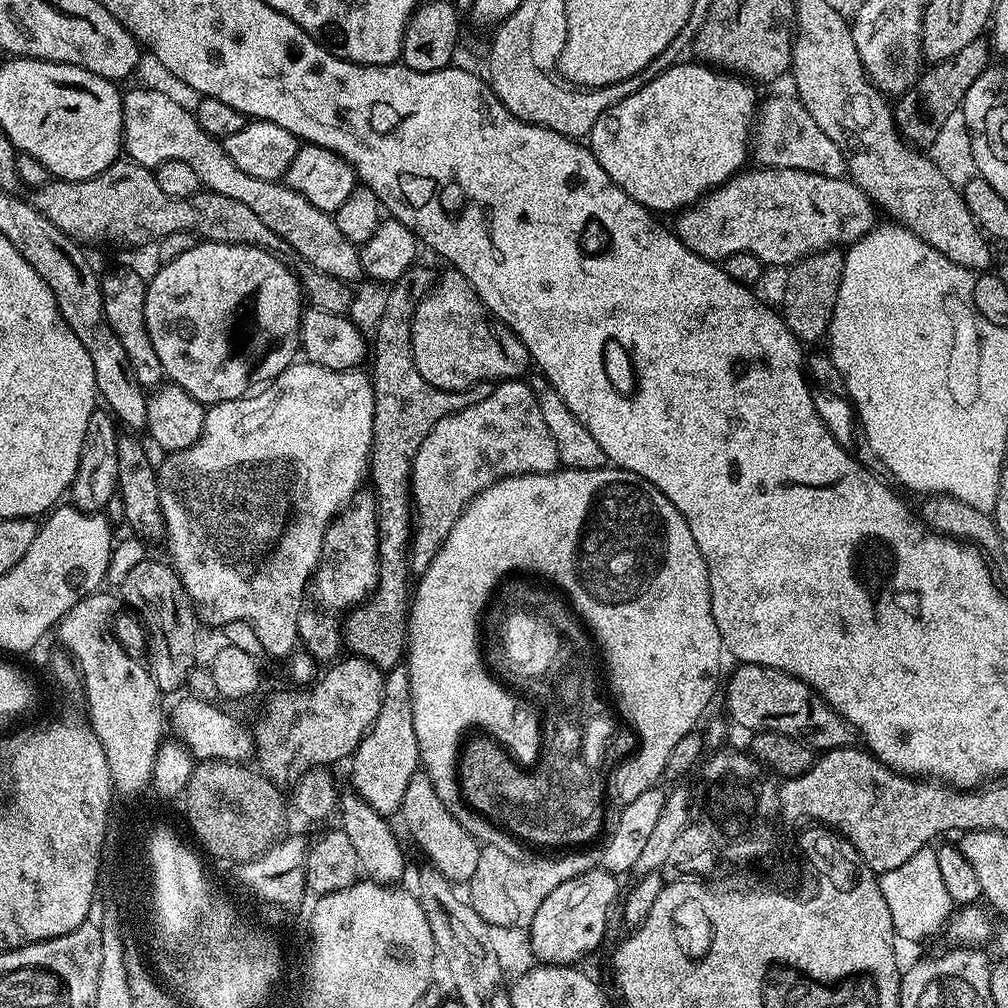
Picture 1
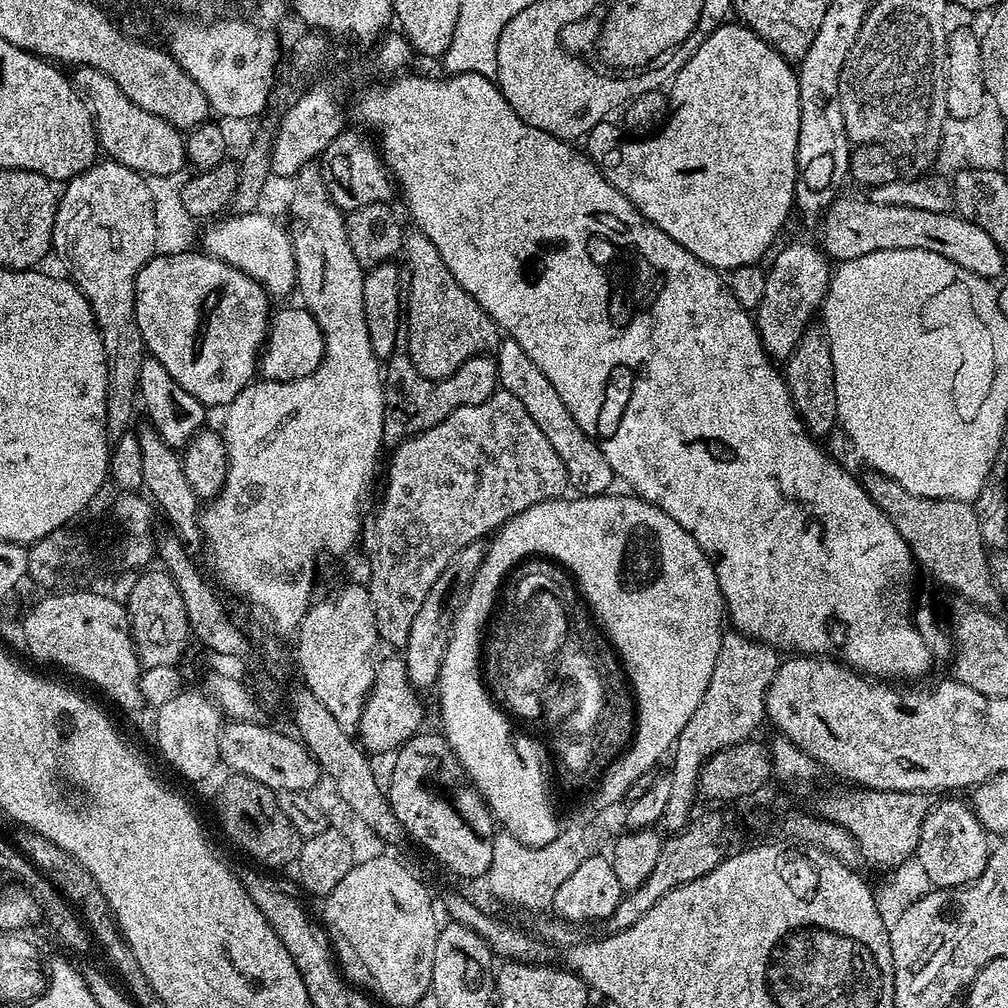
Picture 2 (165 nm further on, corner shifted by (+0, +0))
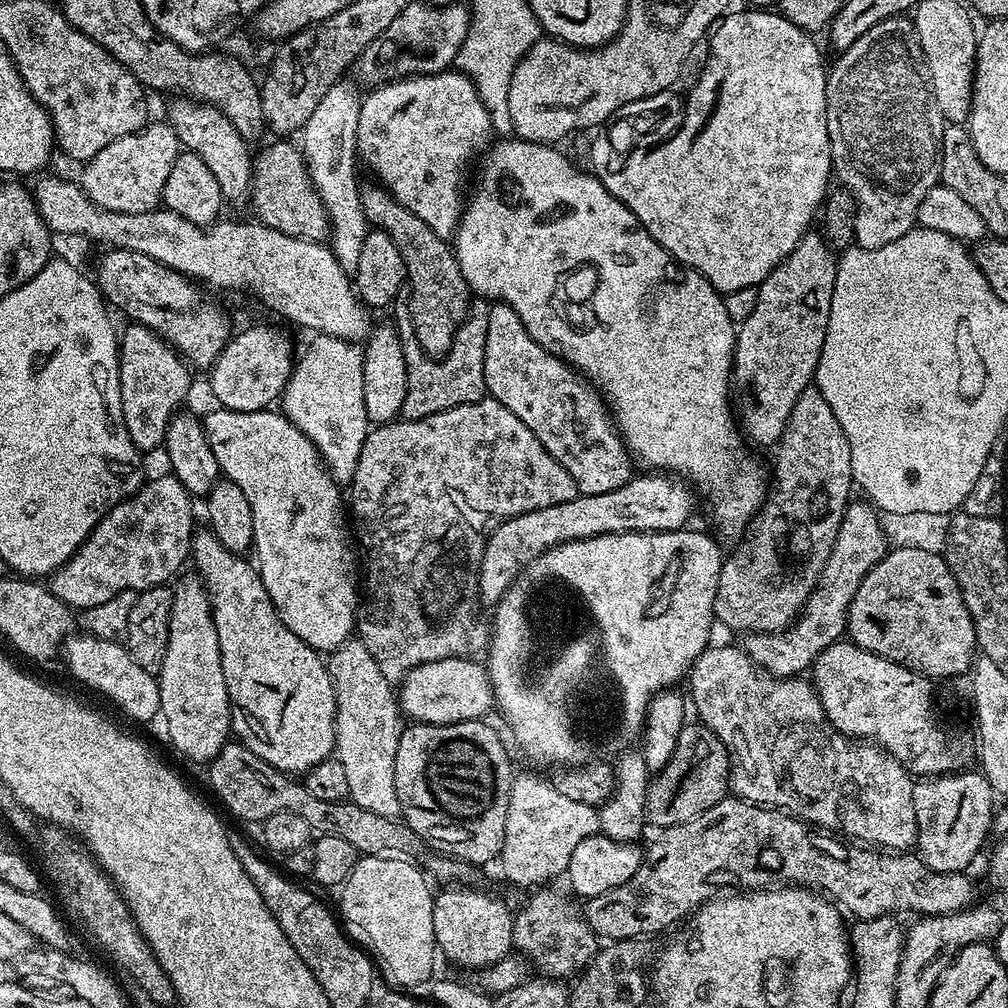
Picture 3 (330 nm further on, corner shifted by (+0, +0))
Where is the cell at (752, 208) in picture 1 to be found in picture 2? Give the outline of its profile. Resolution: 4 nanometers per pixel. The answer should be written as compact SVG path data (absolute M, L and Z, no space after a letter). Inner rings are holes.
M837 198L825 211L822 223L822 247L836 262L862 258L862 254L874 254L878 250L930 250L942 254L942 258L950 258L954 266L962 266L962 270L970 270L970 274L978 274L984 280L995 281L1006 268L1002 250L994 246L990 234L955 211L934 214L934 210L914 210L914 206L878 206L878 202L867 198Z

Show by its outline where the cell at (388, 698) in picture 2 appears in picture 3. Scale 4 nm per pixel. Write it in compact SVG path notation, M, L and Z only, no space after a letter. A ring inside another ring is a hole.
M451 656L410 670L398 684L400 712L418 724L453 724L487 717L487 712L494 708L494 685L488 679L487 667L474 661Z

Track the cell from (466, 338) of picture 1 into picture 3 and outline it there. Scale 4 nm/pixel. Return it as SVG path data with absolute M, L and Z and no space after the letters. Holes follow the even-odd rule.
M366 182L360 184L360 201L362 210L366 214L369 225L379 226L384 233L398 246L398 254L402 254L402 262L406 266L406 284L412 290L412 321L414 322L414 334L422 346L424 352L433 358L439 358L452 349L452 343L456 337L456 331L460 324L470 314L470 289L466 278L462 278L462 270L456 261L456 253L453 245L445 237L434 234L414 210L406 210L402 202L393 198L391 192L379 182Z

